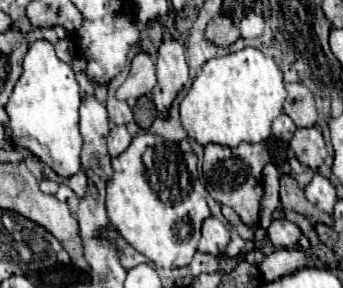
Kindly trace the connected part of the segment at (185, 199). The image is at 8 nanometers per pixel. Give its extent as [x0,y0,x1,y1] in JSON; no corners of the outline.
[106,133,210,267]

